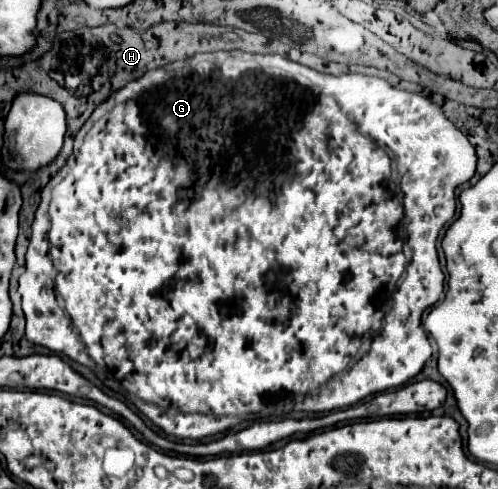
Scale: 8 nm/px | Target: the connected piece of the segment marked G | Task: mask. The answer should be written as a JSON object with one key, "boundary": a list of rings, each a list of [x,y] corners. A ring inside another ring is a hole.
{"boundary":[[[221,51],[201,53],[185,61],[175,61],[171,65],[179,67],[161,67],[155,71],[147,71],[143,79],[135,79],[133,83],[115,91],[109,101],[98,105],[75,135],[74,151],[66,165],[43,189],[40,205],[35,211],[35,221],[31,225],[31,243],[25,255],[25,273],[19,277],[19,293],[23,297],[23,311],[27,319],[27,339],[35,345],[43,345],[55,353],[67,355],[81,365],[87,365],[109,389],[120,394],[125,401],[129,395],[129,401],[141,414],[157,427],[161,427],[167,435],[179,439],[211,437],[231,427],[235,415],[257,415],[271,405],[275,405],[275,415],[283,415],[289,409],[331,411],[351,407],[373,393],[399,387],[413,379],[431,357],[431,345],[421,327],[421,315],[427,307],[439,301],[443,291],[443,275],[437,259],[435,241],[439,229],[455,215],[455,189],[475,175],[477,155],[471,143],[443,115],[443,109],[439,105],[417,93],[391,87],[387,81],[377,77],[333,77],[321,73],[321,85],[325,87],[325,91],[321,93],[321,89],[307,89],[305,81],[293,79],[295,63],[287,63],[287,59],[283,57],[259,57],[241,51]],[[239,79],[253,79],[251,107],[239,107]],[[385,147],[397,163],[399,187],[403,193],[393,181],[391,157],[387,155]],[[405,233],[409,233],[407,245],[413,257],[405,269],[405,277],[399,289],[393,295],[393,309],[385,315],[379,305],[375,305],[375,299],[381,299],[381,293],[387,289],[387,281],[389,285],[395,285],[403,273],[405,257],[401,249]],[[365,339],[371,339],[371,347],[365,355],[355,359]]]}

